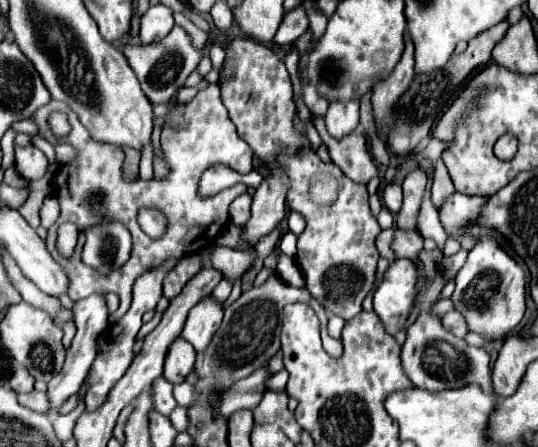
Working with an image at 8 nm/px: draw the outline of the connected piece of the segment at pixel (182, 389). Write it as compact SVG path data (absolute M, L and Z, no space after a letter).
M182 382L182 384L174 386L174 398L180 406L190 408L194 404L194 388L188 382Z

